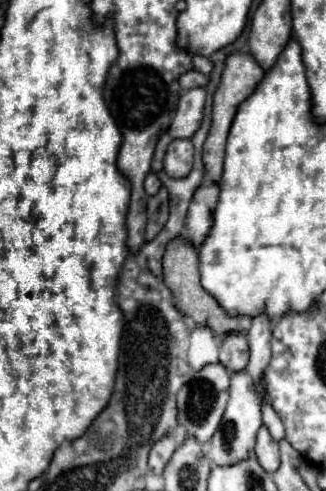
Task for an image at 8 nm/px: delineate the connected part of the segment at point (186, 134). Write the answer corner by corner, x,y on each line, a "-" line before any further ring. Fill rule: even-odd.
205,89
185,91
177,105
177,115
169,125
171,139
191,139
195,131
201,127
205,109

